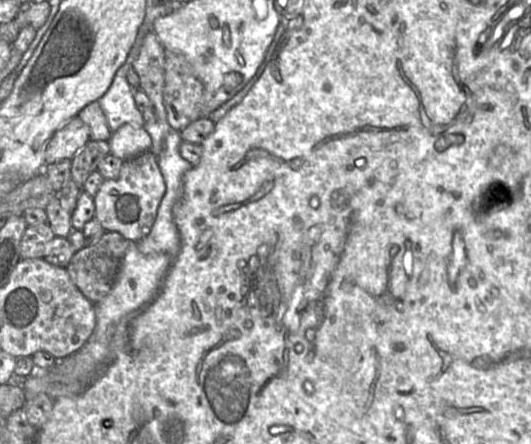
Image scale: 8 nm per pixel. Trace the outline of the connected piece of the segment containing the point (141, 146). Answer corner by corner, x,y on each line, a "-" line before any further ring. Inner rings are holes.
123,124
108,139
110,153
122,161
149,151
152,140
149,133
140,127

